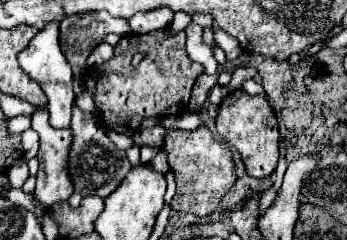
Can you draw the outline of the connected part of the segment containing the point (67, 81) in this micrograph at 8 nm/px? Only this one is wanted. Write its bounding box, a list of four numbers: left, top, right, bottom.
[18,23,74,129]

